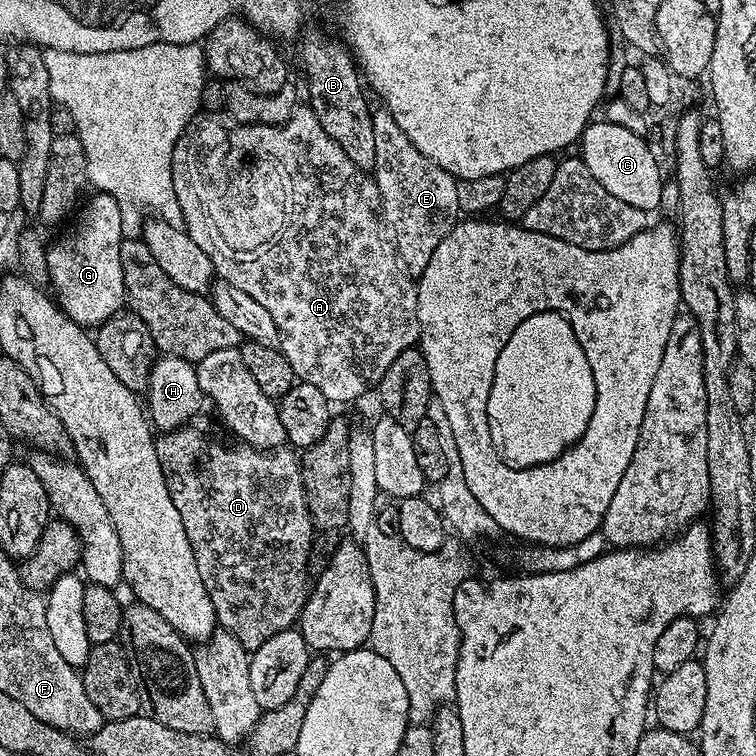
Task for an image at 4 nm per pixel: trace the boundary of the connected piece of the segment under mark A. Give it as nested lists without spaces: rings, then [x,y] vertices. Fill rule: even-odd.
[[[299,105],[294,114],[288,119],[288,132],[281,132],[278,126],[269,124],[250,124],[250,130],[242,130],[244,138],[242,144],[230,148],[230,144],[204,144],[202,146],[184,146],[176,144],[174,153],[174,167],[172,181],[176,195],[175,207],[180,208],[184,215],[183,227],[198,242],[202,254],[210,258],[213,269],[218,273],[219,279],[225,280],[231,286],[238,287],[243,293],[254,298],[259,305],[266,307],[274,318],[280,335],[279,349],[290,362],[297,381],[318,386],[322,394],[333,405],[339,406],[347,400],[354,400],[362,395],[368,387],[379,385],[380,379],[390,370],[390,362],[402,354],[402,350],[413,347],[420,339],[420,323],[418,322],[418,294],[416,293],[417,281],[402,267],[400,257],[396,254],[396,245],[390,235],[390,229],[384,222],[380,211],[380,191],[375,179],[366,174],[365,169],[359,168],[350,158],[346,158],[344,149],[340,149],[330,135],[326,134],[316,114],[309,105]],[[226,152],[236,152],[238,156],[226,156]],[[254,152],[254,158],[244,158],[240,154]]]

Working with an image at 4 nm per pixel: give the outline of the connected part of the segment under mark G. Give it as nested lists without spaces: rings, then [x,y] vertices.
[[[97,191],[92,195],[96,196],[88,196],[75,213],[76,225],[61,240],[47,245],[51,291],[60,311],[81,326],[99,326],[126,304],[120,257],[120,243],[126,239],[126,225],[120,203],[109,192]]]

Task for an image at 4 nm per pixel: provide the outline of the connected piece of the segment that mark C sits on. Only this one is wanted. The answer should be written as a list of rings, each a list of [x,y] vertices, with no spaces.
[[[607,122],[589,123],[584,135],[578,141],[579,159],[584,161],[586,170],[614,194],[614,198],[622,198],[630,206],[638,206],[638,210],[652,214],[664,200],[664,176],[660,173],[660,164],[652,153],[653,145],[638,134],[630,134],[622,126],[614,126]]]

